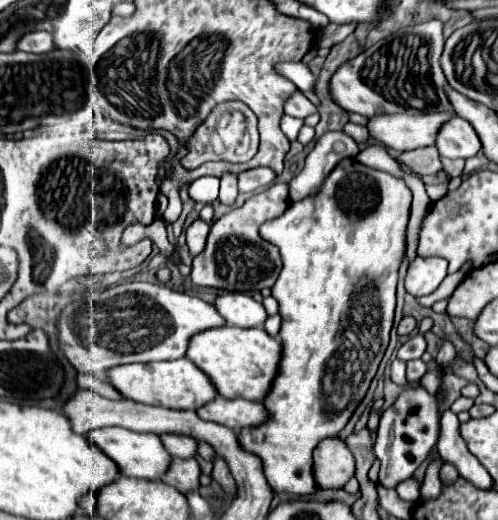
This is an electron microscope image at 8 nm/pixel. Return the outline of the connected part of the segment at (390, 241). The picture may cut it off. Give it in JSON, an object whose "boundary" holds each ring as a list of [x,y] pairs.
{"boundary":[[[344,159],[326,177],[318,195],[292,203],[284,215],[260,227],[260,237],[274,243],[284,261],[280,277],[272,287],[272,297],[276,297],[280,305],[280,343],[284,345],[284,357],[280,361],[280,377],[276,377],[272,393],[262,401],[268,411],[268,421],[258,427],[242,429],[238,441],[244,451],[260,457],[264,477],[274,493],[302,497],[316,491],[312,475],[314,447],[326,437],[336,437],[368,393],[392,329],[396,281],[404,257],[410,203],[412,191],[404,179],[370,169],[356,159]]]}

